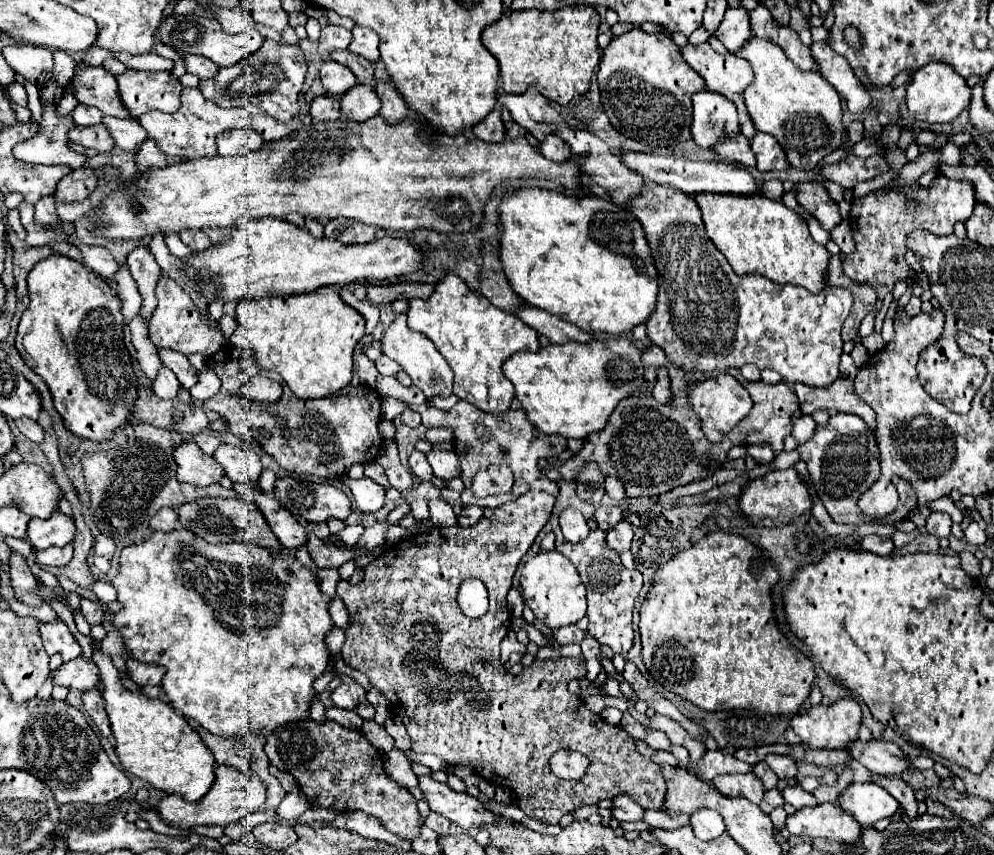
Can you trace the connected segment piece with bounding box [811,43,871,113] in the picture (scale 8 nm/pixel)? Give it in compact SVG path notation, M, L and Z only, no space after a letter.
M813 43L811 51L819 65L819 73L837 89L839 95L847 99L847 109L851 113L863 113L871 105L871 97L863 83L855 77L849 63L845 63L845 59L827 43Z

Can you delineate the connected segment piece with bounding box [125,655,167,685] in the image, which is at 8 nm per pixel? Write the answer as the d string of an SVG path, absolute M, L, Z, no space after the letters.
M125 657L125 663L127 663L127 669L131 673L131 679L139 685L161 685L161 679L165 675L165 667L161 665L147 665L147 663L141 663L141 661L135 661L133 657Z

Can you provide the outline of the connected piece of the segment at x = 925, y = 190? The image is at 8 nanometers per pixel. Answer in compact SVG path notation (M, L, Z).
M941 171L929 187L897 187L891 193L869 193L853 201L851 229L855 239L855 253L845 257L843 273L857 283L867 283L877 289L877 295L893 291L897 281L917 279L907 261L907 235L917 227L935 235L951 235L957 221L967 221L973 215L975 195L969 181L951 181Z

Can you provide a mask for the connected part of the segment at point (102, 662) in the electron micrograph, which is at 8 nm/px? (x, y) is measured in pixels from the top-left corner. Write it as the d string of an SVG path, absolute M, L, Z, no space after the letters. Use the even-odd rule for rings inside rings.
M93 645L93 661L101 673L103 699L115 737L115 755L121 767L151 783L155 789L199 801L215 781L215 759L197 731L169 703L125 689L117 679L111 657L105 655L99 645Z

